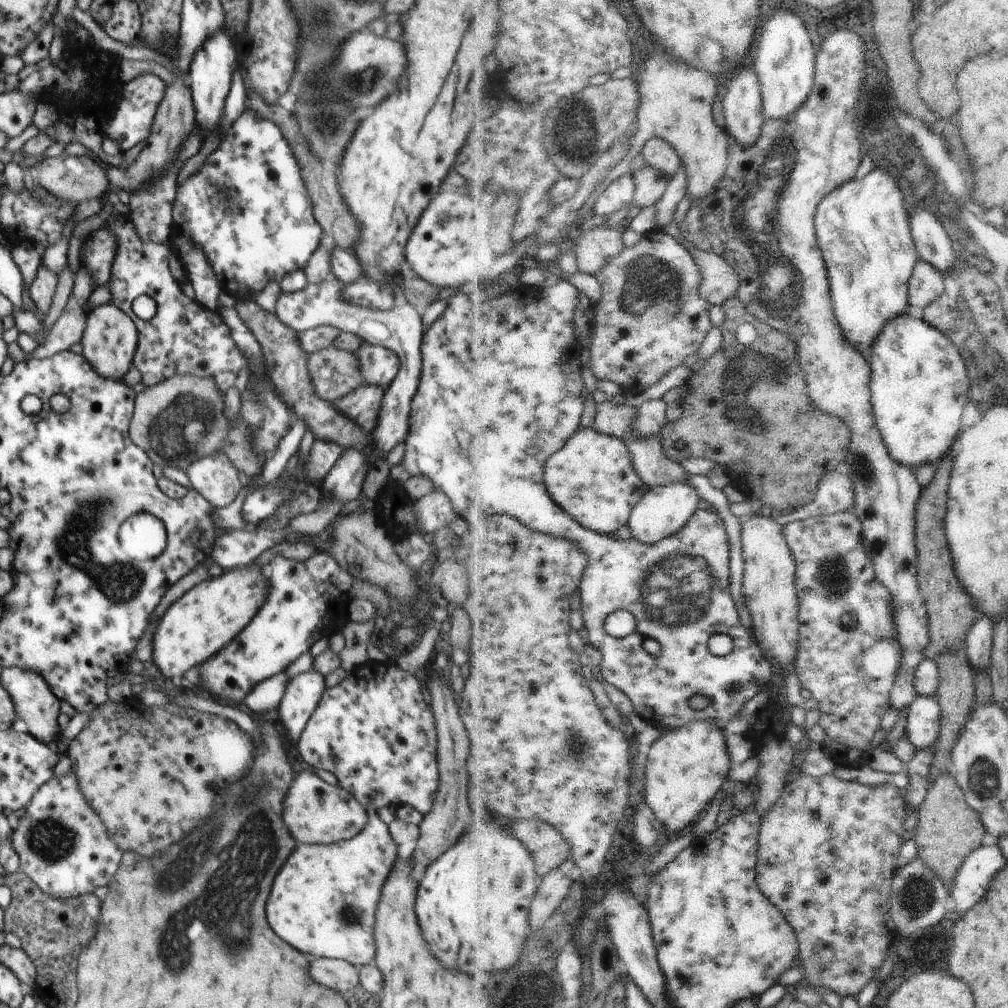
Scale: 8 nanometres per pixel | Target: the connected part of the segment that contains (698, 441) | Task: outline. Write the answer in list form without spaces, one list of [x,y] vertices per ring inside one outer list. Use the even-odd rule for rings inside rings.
[[[736,296],[736,298],[732,298],[732,300],[730,300],[730,302],[727,302],[725,305],[723,305],[723,307],[727,310],[727,321],[726,321],[726,324],[724,324],[724,326],[722,326],[721,328],[724,336],[722,347],[718,352],[716,352],[713,355],[712,358],[710,358],[703,365],[703,367],[698,372],[694,374],[694,376],[692,377],[692,380],[690,380],[688,384],[690,388],[690,392],[688,392],[688,394],[685,396],[685,399],[682,402],[682,406],[684,408],[684,413],[682,414],[682,417],[680,418],[679,421],[675,423],[668,423],[668,426],[666,426],[666,428],[664,428],[664,432],[662,432],[662,435],[663,435],[662,444],[664,444],[664,452],[666,452],[666,456],[668,456],[670,460],[674,460],[674,462],[679,462],[680,464],[682,464],[684,460],[692,460],[692,458],[712,460],[714,462],[718,462],[718,464],[724,464],[724,466],[730,466],[730,468],[732,468],[734,464],[744,464],[744,470],[748,468],[748,478],[744,480],[744,490],[746,490],[746,492],[748,492],[748,494],[750,494],[752,498],[760,498],[759,500],[762,500],[762,503],[764,504],[764,509],[767,512],[777,515],[779,512],[783,512],[783,510],[784,512],[786,512],[786,510],[789,510],[790,513],[793,513],[794,511],[798,511],[803,507],[807,507],[808,505],[812,504],[812,502],[816,500],[817,494],[819,493],[820,482],[822,482],[822,480],[824,480],[824,478],[828,474],[832,474],[832,472],[836,470],[845,470],[845,463],[847,462],[847,458],[852,456],[850,452],[850,448],[853,442],[852,427],[848,423],[844,422],[844,420],[842,420],[840,416],[830,414],[830,412],[824,412],[824,410],[822,410],[818,405],[816,405],[813,402],[813,399],[808,394],[809,382],[807,379],[807,372],[806,370],[804,370],[804,368],[802,368],[802,364],[799,362],[800,352],[798,352],[798,347],[799,347],[798,342],[796,342],[796,340],[794,340],[794,338],[792,338],[792,336],[790,336],[788,332],[783,332],[783,331],[780,331],[779,329],[774,328],[773,326],[770,326],[769,322],[766,322],[766,320],[760,319],[757,315],[755,315],[754,313],[751,313],[749,311],[749,308],[747,307],[747,304],[739,296]],[[680,442],[684,442],[686,445],[683,449],[678,450],[678,446],[676,446],[676,444],[680,444]]]

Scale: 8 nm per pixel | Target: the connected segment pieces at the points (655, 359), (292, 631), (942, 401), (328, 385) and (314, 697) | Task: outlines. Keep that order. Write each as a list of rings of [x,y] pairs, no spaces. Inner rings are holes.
[[[664,229],[654,230],[654,234],[648,233],[641,238],[638,244],[626,248],[620,256],[617,256],[606,268],[603,268],[603,270],[599,272],[598,280],[603,285],[603,295],[601,301],[596,305],[599,315],[598,328],[596,329],[596,336],[593,339],[592,348],[590,349],[590,366],[598,380],[616,381],[618,384],[622,384],[629,392],[642,394],[646,392],[650,386],[658,384],[658,382],[660,382],[664,376],[668,376],[672,370],[682,366],[692,355],[698,354],[700,348],[704,346],[706,336],[710,334],[710,330],[715,326],[711,317],[714,304],[707,298],[704,298],[701,293],[702,284],[704,284],[702,268],[698,266],[698,262],[696,262],[690,250],[688,250],[680,240],[674,238],[672,234],[668,234]]]
[[[319,550],[304,562],[276,556],[269,564],[272,574],[268,582],[272,584],[272,588],[268,590],[268,600],[264,602],[262,610],[256,612],[256,616],[252,618],[248,628],[240,632],[240,636],[236,636],[216,656],[200,664],[198,682],[201,682],[209,690],[212,699],[218,702],[240,707],[243,703],[242,698],[250,692],[252,684],[255,687],[263,680],[268,680],[271,676],[286,671],[294,660],[307,652],[316,641],[325,638],[332,628],[338,630],[342,627],[342,623],[346,625],[350,621],[347,602],[350,600],[350,590],[355,578],[347,570],[340,568],[340,564],[330,556],[328,551]]]
[[[911,310],[910,314],[892,320],[892,324],[884,328],[884,334],[880,336],[879,343],[874,346],[869,356],[873,366],[873,403],[880,430],[883,432],[884,440],[887,440],[888,448],[891,448],[894,460],[904,466],[910,466],[912,470],[916,471],[921,465],[936,465],[942,462],[944,456],[948,456],[948,450],[960,432],[970,382],[966,378],[966,364],[958,349],[947,334],[940,332],[940,329],[932,328],[920,312]]]
[[[334,347],[310,353],[306,366],[314,394],[326,402],[335,402],[365,384],[357,357]]]
[[[311,669],[294,676],[286,687],[278,712],[292,743],[298,744],[312,713],[326,690],[325,676]]]

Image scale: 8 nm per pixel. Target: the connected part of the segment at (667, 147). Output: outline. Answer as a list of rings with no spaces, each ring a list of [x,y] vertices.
[[[655,138],[647,142],[642,154],[646,164],[652,166],[652,168],[662,170],[670,182],[682,170],[682,159],[678,156],[678,152],[672,148],[672,144],[664,138]]]

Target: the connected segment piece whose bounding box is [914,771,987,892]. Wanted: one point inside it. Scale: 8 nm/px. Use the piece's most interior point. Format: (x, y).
(948, 830)

